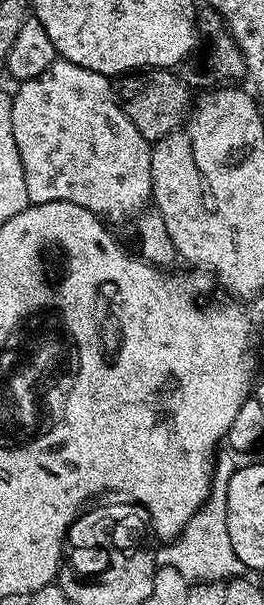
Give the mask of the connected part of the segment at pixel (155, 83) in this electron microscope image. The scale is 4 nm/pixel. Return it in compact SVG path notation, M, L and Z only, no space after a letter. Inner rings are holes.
M154 68L149 72L131 72L117 83L116 93L120 99L122 111L130 117L132 124L152 144L178 129L192 109L191 87L170 68Z

